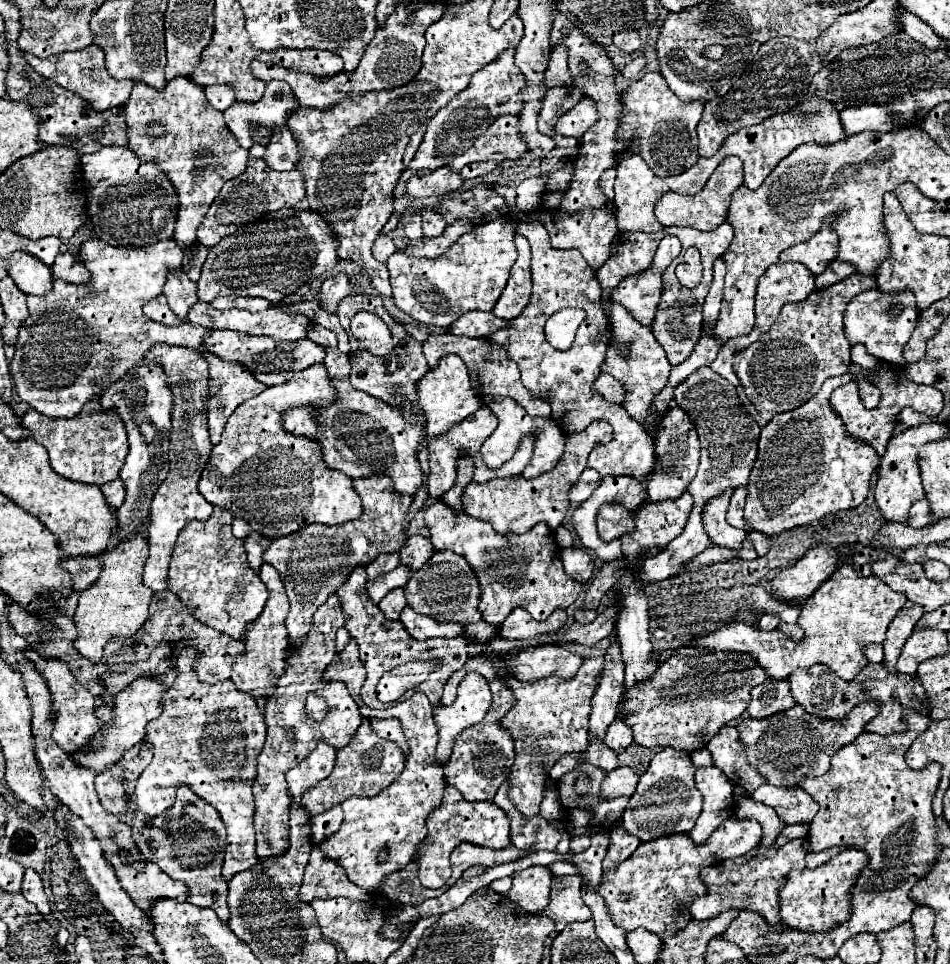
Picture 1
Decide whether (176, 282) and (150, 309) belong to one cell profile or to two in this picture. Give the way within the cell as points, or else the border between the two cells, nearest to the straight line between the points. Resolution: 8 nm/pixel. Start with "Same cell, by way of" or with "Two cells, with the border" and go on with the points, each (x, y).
Two cells, with the border (162, 294), (166, 297), (166, 302), (168, 303), (169, 307), (171, 307), (171, 309), (179, 316), (179, 319), (181, 319), (182, 324)

